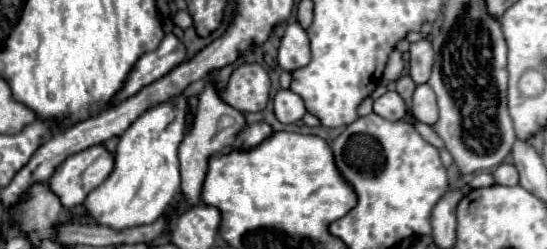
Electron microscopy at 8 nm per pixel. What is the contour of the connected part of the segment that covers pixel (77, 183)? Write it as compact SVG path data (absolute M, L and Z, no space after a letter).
M92 145L70 155L50 177L50 189L62 199L66 209L84 203L86 195L98 187L114 169L114 153L104 145Z

